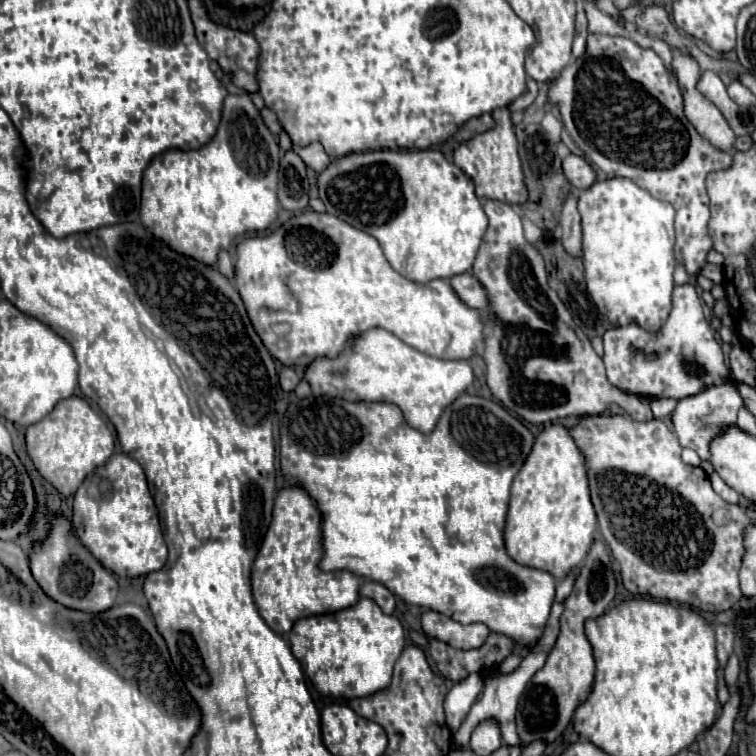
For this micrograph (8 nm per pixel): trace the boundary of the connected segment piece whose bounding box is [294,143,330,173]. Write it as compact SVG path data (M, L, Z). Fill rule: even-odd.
M312 143L308 147L294 147L294 151L304 159L304 163L308 167L312 167L316 173L324 171L324 167L328 167L330 163L330 157L324 153L322 145L320 143Z

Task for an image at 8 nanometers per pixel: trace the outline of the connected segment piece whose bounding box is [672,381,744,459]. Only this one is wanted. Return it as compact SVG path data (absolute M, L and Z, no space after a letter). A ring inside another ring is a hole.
M728 381L728 383L722 383L720 387L710 387L708 391L702 391L700 395L692 395L692 397L682 399L678 403L676 411L672 413L672 423L674 423L676 435L678 435L682 447L694 449L700 455L700 459L708 459L710 457L710 451L708 451L710 441L726 425L734 425L736 423L738 409L744 405L744 399L740 399L740 393L736 391L736 387L738 387L736 381Z

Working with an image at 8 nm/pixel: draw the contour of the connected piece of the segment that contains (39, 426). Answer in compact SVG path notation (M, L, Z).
M72 395L70 399L62 399L42 421L38 421L26 429L26 447L28 447L28 455L34 463L34 467L38 469L38 473L46 481L50 481L62 495L74 495L76 489L80 487L80 483L84 481L84 477L88 473L92 473L96 467L104 465L112 457L114 437L108 431L104 419L82 397Z

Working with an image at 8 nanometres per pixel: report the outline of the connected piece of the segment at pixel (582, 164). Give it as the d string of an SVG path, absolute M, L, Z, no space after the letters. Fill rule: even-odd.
M568 155L562 163L564 167L564 175L568 177L568 181L572 183L572 187L584 191L588 187L592 187L596 183L596 173L590 167L590 163L584 157L578 155Z

